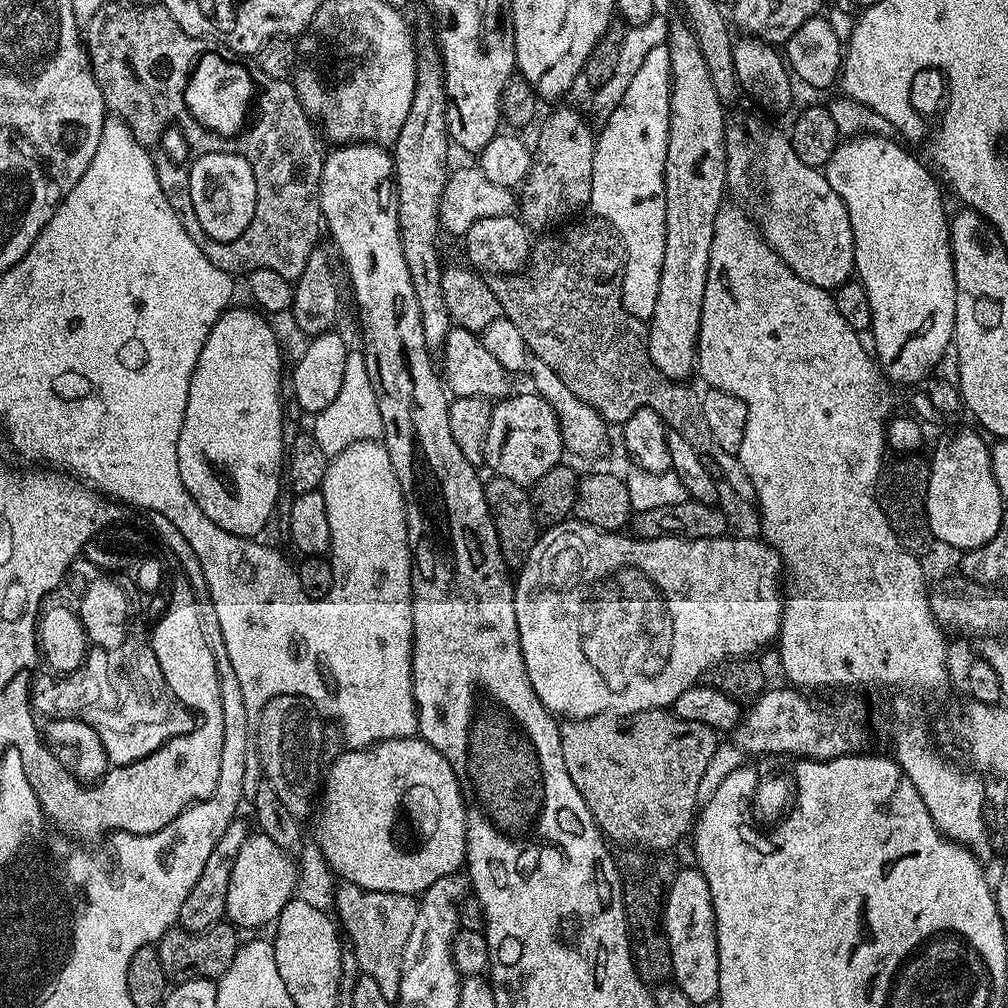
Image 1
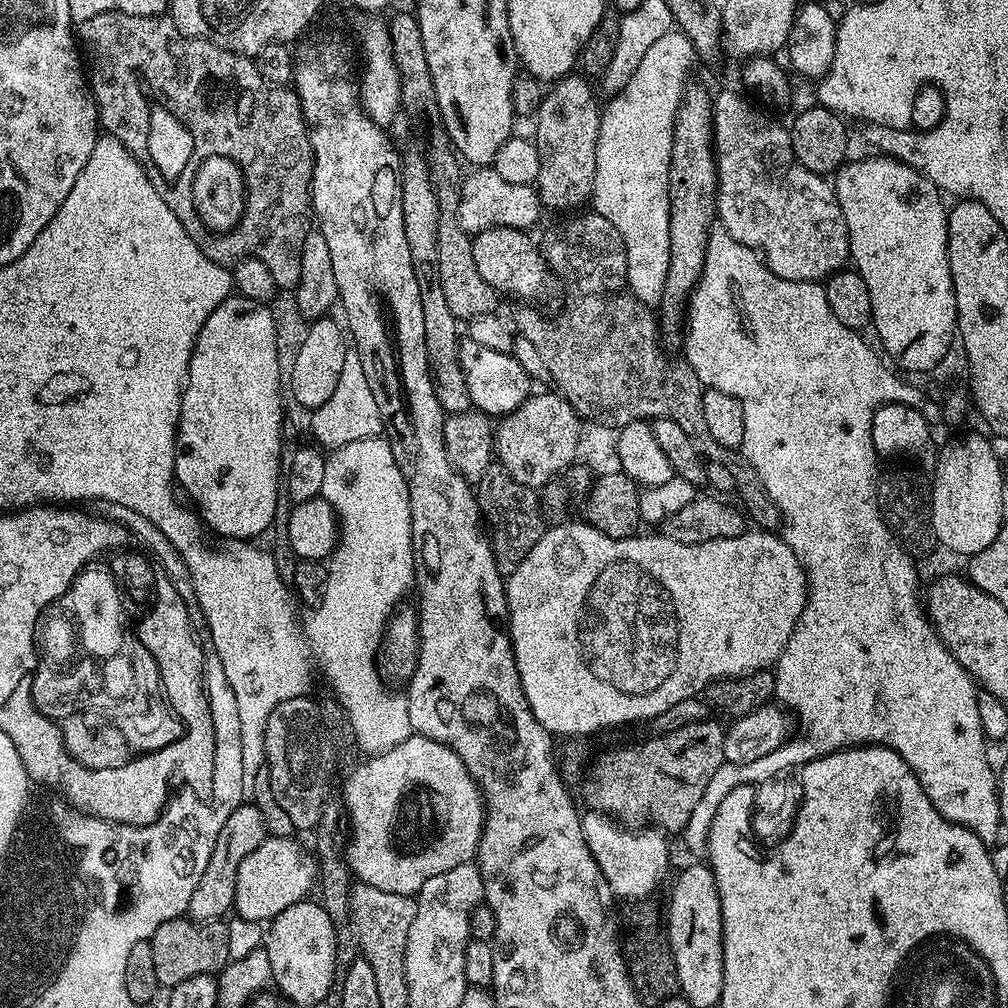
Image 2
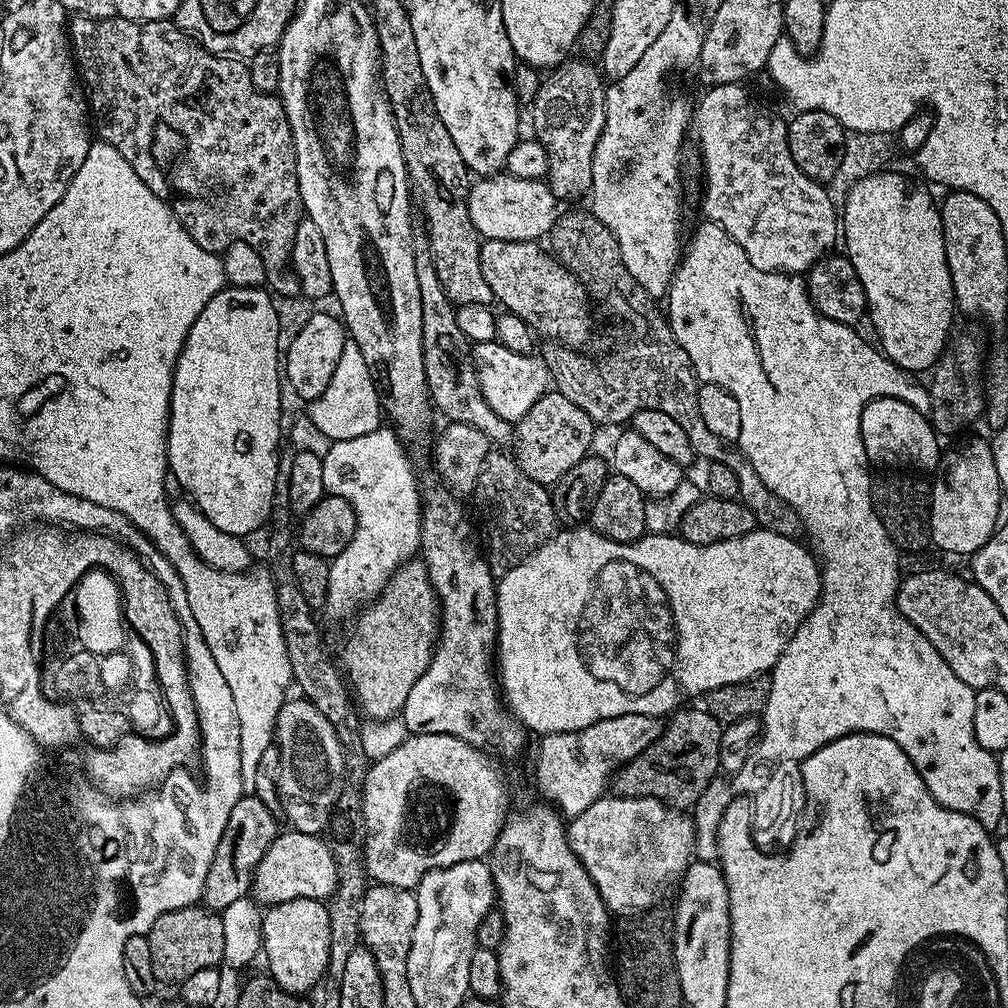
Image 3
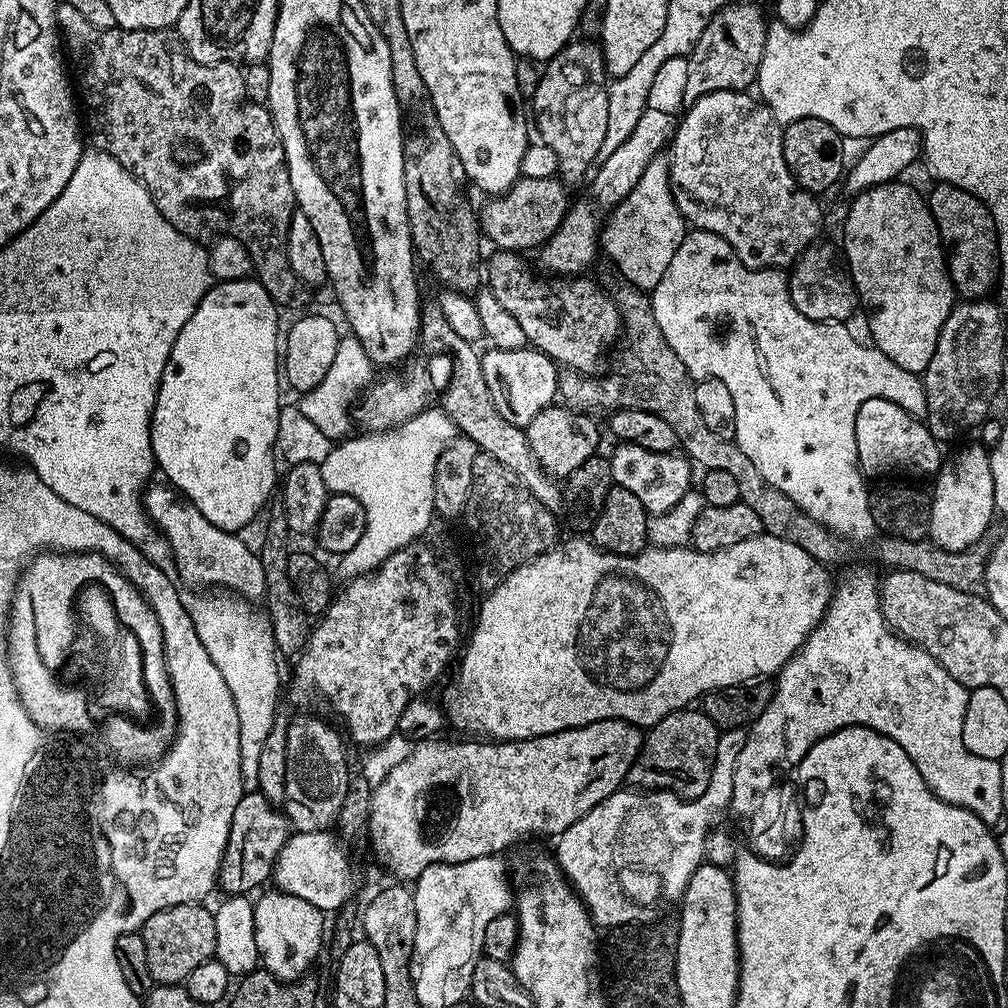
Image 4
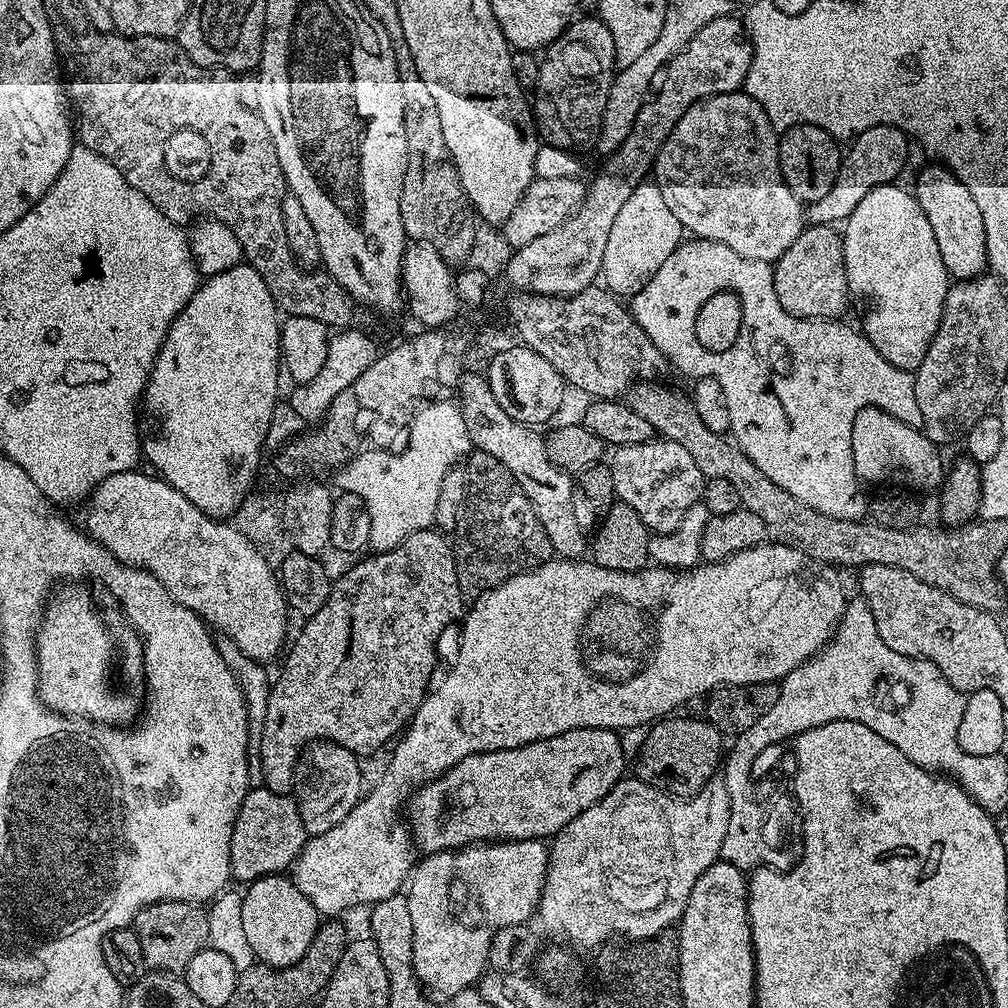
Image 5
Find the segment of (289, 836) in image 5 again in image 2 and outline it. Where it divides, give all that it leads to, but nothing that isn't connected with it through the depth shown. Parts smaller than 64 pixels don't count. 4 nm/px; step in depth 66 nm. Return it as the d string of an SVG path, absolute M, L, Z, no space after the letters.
M241 802L232 811L230 818L226 818L221 832L218 833L218 842L214 842L214 854L210 854L210 862L206 862L206 870L202 870L202 878L198 878L194 894L190 894L187 915L191 919L197 922L216 922L227 917L228 911L230 913L233 911L236 902L238 866L242 866L242 858L246 858L250 850L258 850L258 846L265 839L264 819L255 803Z

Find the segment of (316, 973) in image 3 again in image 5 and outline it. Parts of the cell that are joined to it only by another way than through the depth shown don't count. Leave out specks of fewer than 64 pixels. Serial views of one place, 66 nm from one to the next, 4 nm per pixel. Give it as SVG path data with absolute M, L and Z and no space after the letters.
M287 875L263 876L251 881L248 889L242 892L242 926L250 941L250 950L254 950L257 961L268 964L271 968L289 968L294 966L310 950L310 942L314 942L322 917L298 890L296 883Z

